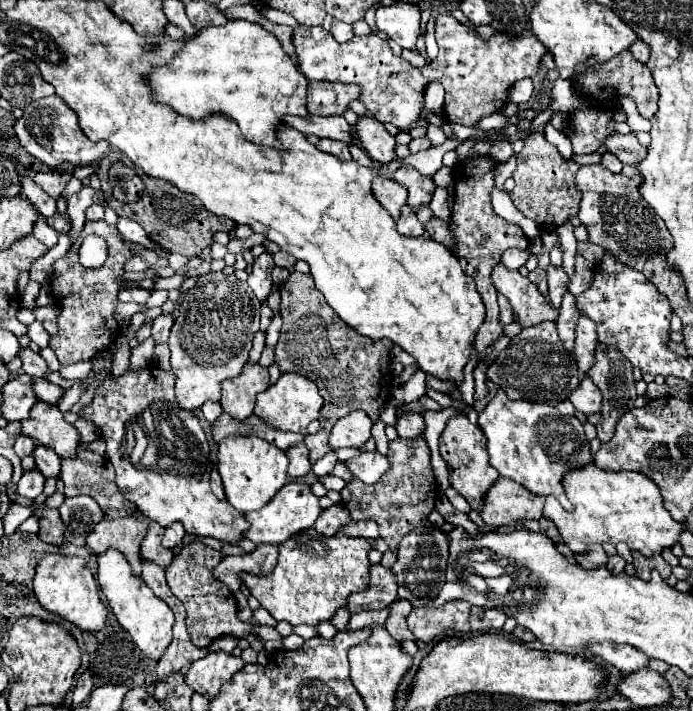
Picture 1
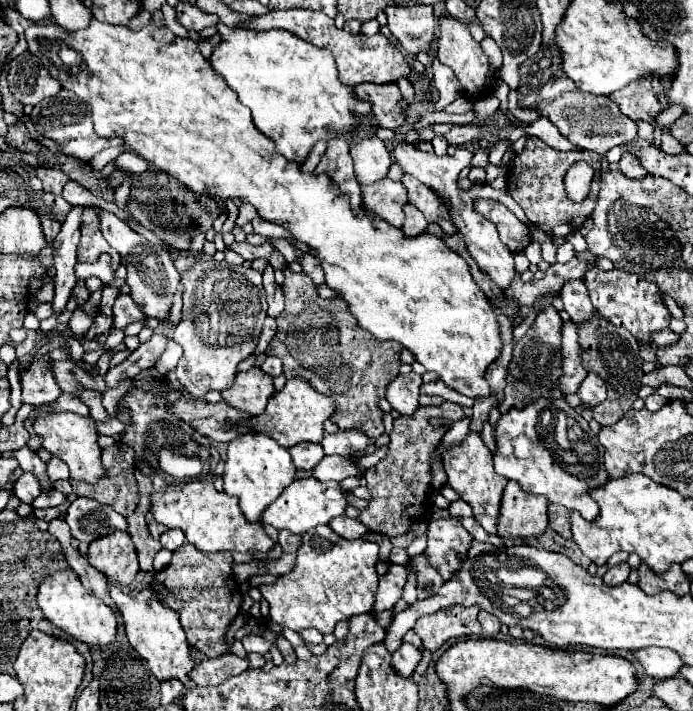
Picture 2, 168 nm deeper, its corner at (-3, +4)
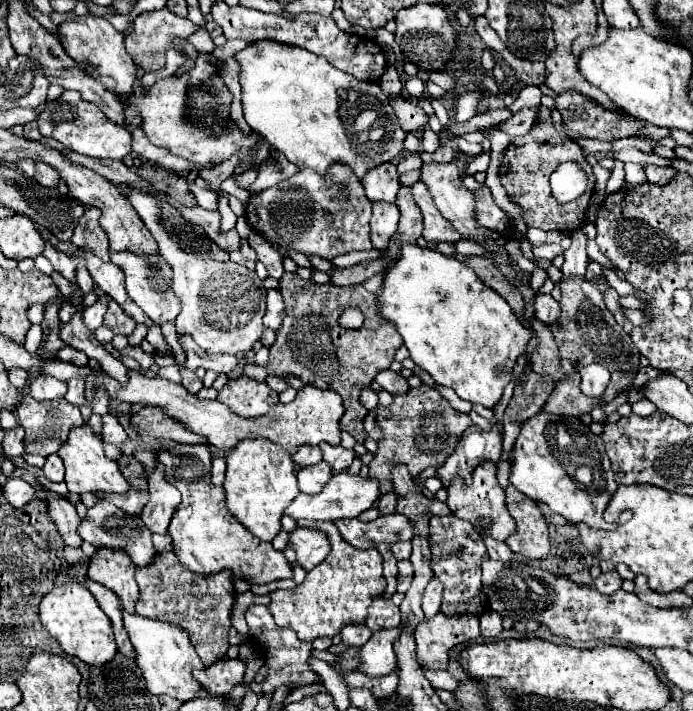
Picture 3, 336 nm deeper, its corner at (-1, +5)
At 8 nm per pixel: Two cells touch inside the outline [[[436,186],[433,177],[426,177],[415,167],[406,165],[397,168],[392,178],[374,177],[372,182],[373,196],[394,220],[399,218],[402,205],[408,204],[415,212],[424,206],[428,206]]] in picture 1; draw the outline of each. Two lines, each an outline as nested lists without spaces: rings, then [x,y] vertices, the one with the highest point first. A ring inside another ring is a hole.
[[[403,165],[397,168],[392,179],[407,188],[407,204],[417,212],[420,208],[428,206],[436,190],[433,177],[422,175],[415,167]]]
[[[374,177],[373,196],[394,220],[399,218],[402,205],[407,204],[407,188],[389,177]]]

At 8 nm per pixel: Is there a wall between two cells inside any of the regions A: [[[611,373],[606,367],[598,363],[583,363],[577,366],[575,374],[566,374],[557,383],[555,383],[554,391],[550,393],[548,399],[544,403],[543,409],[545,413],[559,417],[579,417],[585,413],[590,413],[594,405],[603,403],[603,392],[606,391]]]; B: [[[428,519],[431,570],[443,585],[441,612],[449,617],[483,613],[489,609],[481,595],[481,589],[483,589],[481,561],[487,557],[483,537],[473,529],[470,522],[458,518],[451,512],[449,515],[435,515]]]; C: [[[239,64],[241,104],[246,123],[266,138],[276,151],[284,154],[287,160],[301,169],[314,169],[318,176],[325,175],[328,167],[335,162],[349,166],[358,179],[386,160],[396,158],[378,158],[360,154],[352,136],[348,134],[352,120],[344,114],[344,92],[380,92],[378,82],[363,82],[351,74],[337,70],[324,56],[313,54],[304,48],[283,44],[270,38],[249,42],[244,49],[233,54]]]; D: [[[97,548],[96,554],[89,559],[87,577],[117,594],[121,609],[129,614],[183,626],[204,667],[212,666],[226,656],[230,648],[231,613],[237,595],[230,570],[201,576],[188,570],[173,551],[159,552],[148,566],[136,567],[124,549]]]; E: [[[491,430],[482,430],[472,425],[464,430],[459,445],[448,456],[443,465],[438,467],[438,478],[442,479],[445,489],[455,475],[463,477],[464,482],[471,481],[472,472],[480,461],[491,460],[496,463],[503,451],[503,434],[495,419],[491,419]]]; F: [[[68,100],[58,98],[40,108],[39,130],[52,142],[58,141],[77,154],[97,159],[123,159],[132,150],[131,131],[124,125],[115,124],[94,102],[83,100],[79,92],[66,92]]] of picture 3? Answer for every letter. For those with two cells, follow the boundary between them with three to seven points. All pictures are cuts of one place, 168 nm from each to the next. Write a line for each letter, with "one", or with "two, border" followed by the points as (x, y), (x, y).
A: two, border (577, 370), (579, 377), (578, 387), (590, 397), (601, 396)
B: one
C: one
D: two, border (137, 567), (134, 574), (138, 586), (138, 601), (134, 605), (135, 612)
E: one
F: one

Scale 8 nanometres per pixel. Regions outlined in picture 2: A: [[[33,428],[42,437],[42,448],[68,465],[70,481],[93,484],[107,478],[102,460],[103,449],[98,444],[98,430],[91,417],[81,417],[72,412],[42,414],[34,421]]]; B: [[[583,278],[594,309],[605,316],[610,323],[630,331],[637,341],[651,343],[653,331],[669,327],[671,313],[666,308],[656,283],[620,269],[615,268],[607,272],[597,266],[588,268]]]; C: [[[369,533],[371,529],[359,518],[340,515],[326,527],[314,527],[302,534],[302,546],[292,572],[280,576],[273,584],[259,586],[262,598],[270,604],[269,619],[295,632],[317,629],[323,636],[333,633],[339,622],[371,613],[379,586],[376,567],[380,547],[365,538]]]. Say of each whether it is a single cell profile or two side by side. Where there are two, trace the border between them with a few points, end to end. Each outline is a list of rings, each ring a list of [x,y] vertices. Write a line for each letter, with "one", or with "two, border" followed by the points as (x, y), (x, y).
A: one
B: one
C: two, border (328, 526), (346, 539), (364, 538)

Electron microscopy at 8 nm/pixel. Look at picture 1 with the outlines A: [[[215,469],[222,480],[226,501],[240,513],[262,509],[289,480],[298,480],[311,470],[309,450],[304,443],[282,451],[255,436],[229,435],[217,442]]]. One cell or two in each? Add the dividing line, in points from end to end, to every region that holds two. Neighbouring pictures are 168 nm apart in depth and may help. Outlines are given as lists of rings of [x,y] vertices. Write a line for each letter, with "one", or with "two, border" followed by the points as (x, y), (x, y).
A: two, border (285, 451), (287, 458), (286, 474), (289, 479)

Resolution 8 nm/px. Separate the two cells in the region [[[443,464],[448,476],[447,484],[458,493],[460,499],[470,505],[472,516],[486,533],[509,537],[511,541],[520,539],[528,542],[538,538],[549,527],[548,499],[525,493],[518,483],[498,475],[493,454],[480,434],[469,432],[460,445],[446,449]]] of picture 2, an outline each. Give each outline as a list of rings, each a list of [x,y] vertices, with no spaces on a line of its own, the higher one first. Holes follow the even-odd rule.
[[[469,432],[460,445],[446,449],[443,453],[443,464],[448,476],[447,484],[458,493],[460,499],[470,505],[472,516],[485,529],[486,533],[497,535],[502,494],[509,480],[496,472],[493,454],[482,441],[480,434]]]
[[[509,480],[502,494],[501,514],[498,519],[497,534],[502,538],[511,538],[511,541],[538,538],[549,527],[549,502],[540,495],[525,493],[515,481]]]

